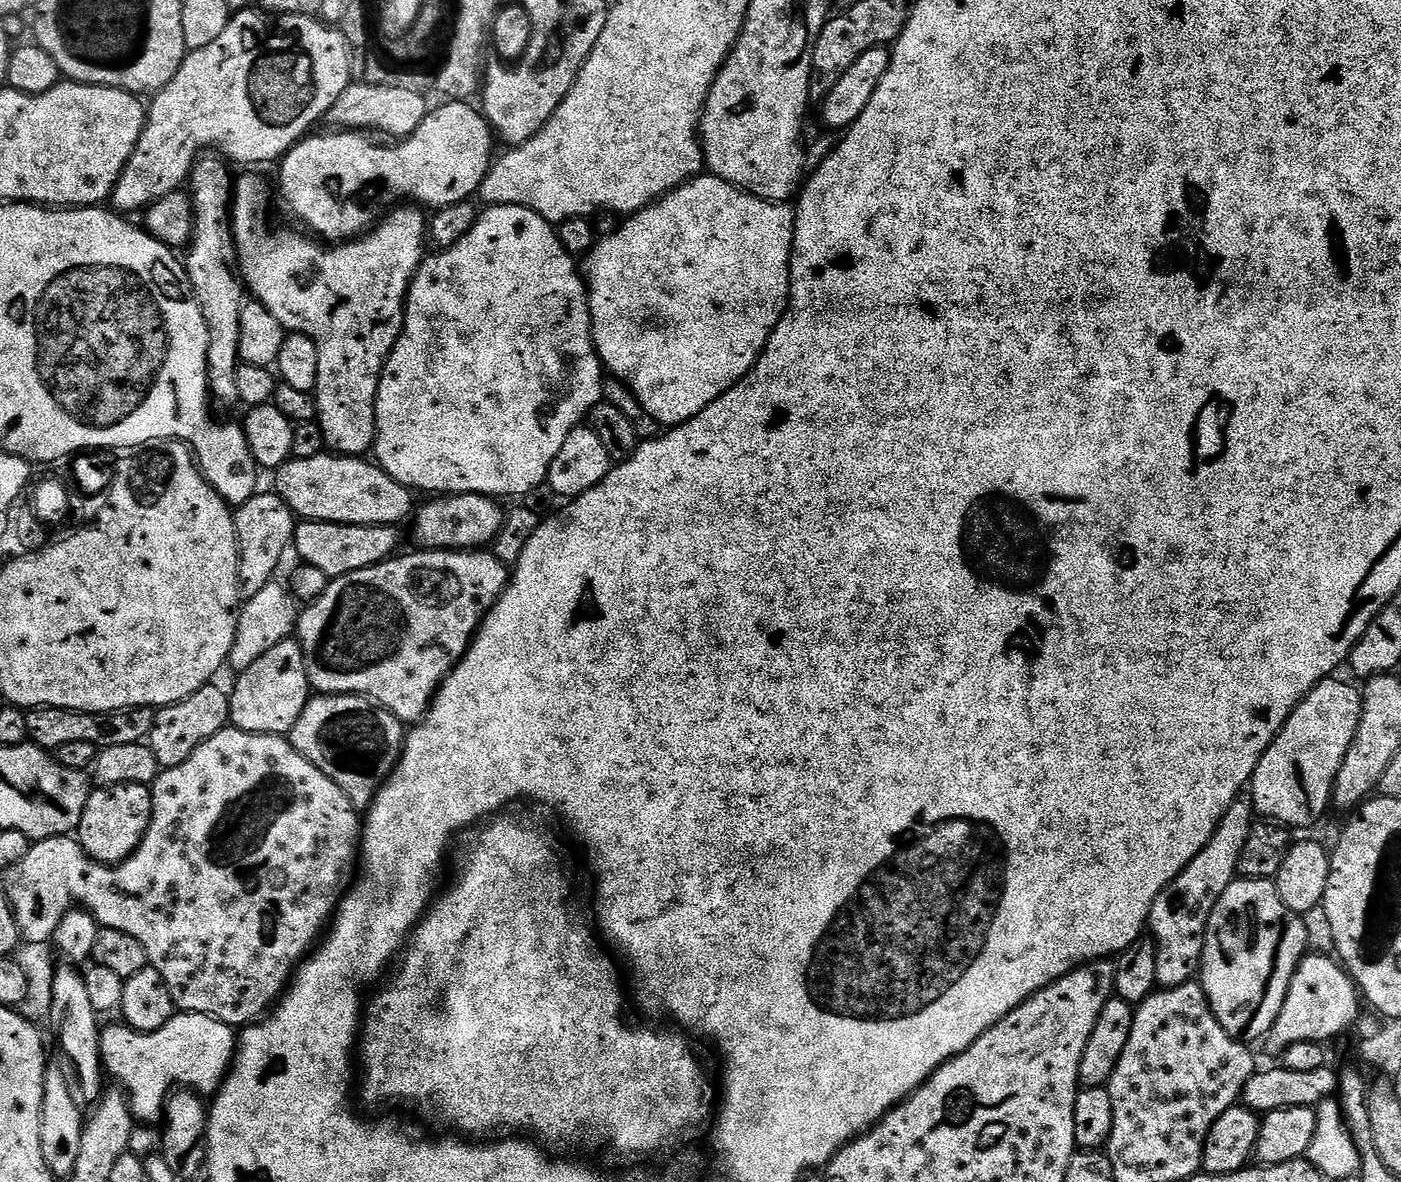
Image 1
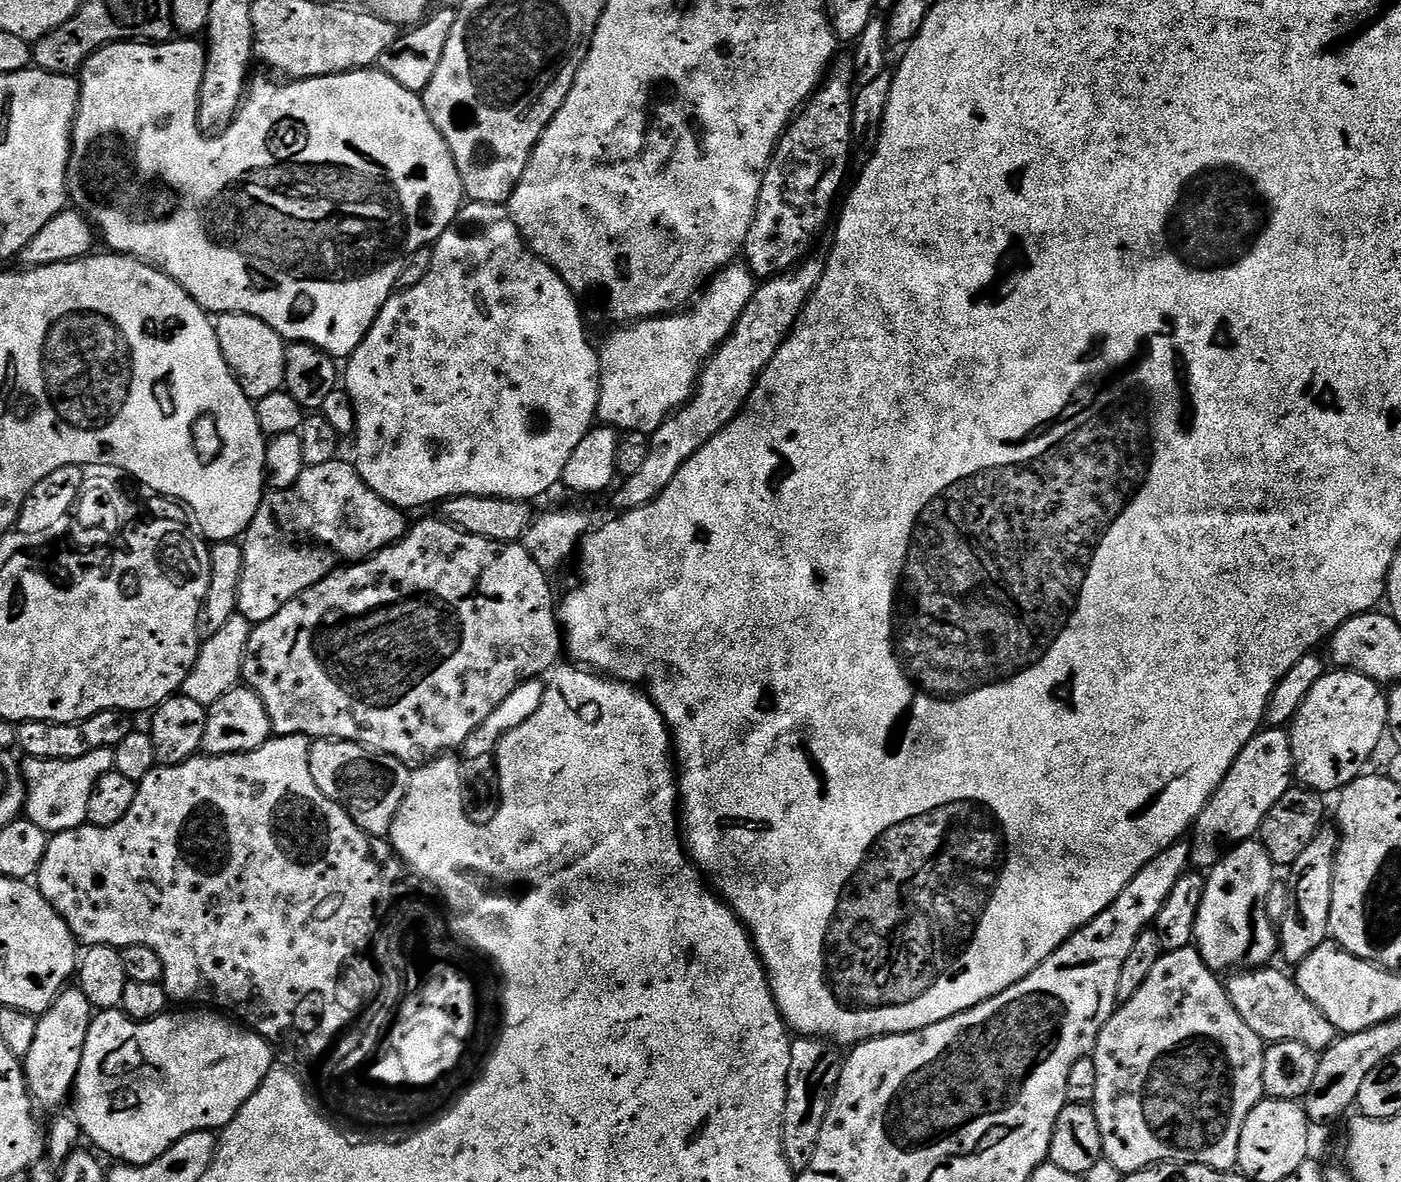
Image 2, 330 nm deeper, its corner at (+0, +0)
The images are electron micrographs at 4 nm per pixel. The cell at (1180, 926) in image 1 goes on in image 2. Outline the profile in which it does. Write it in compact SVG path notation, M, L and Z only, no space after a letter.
M1265 727L1257 732L1254 738L1250 738L1250 742L1246 742L1242 754L1238 754L1238 758L1234 758L1234 766L1230 766L1226 778L1222 778L1222 786L1218 786L1218 790L1214 790L1210 802L1206 802L1202 814L1191 829L1191 867L1196 870L1210 870L1219 860L1224 859L1237 844L1253 839L1259 833L1266 814L1270 814L1270 810L1274 810L1274 802L1278 802L1278 798L1282 798L1282 794L1286 794L1293 784L1292 737L1284 728Z

